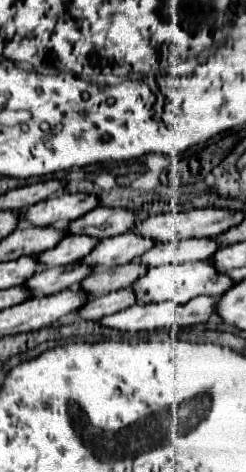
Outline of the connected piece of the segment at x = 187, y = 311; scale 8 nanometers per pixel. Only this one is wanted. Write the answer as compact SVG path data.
M198 296L186 304L176 304L176 302L158 302L158 304L134 304L126 310L120 310L116 314L110 314L106 318L100 318L98 324L112 328L112 330L122 330L122 332L142 332L142 330L156 330L156 328L186 328L194 324L206 322L214 314L216 298L206 298Z

